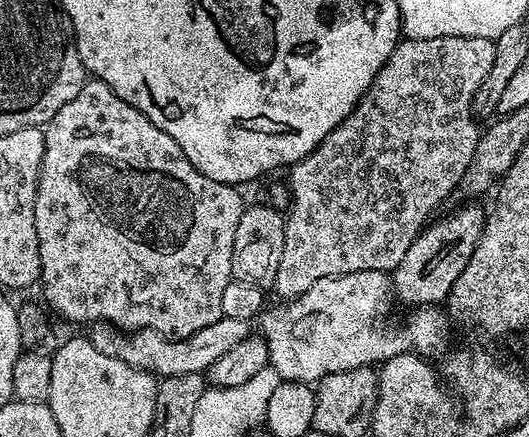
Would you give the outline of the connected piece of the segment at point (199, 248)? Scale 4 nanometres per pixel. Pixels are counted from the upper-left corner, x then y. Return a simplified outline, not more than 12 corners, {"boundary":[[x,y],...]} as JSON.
{"boundary":[[96,79],[44,126],[44,304],[190,337],[240,188]]}

